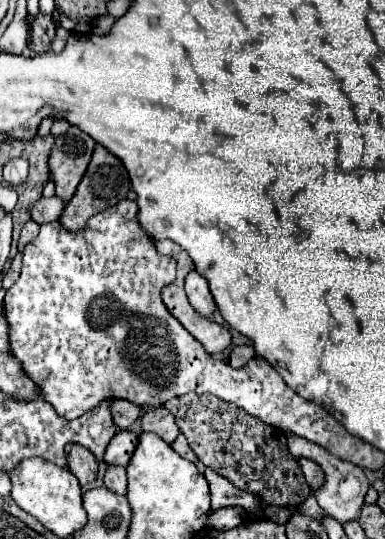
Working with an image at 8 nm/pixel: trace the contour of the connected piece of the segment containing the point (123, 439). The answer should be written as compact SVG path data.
M118 430L106 448L104 462L114 464L114 466L128 466L138 446L138 436L140 434L136 430Z

